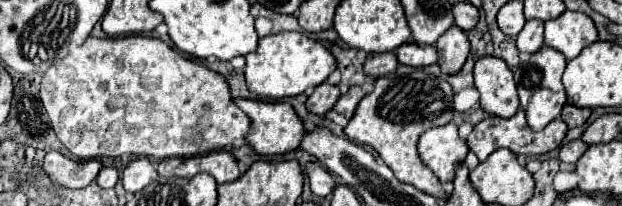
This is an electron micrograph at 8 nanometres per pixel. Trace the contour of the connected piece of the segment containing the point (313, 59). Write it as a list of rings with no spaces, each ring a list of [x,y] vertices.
[[[281,32],[259,40],[259,48],[247,54],[245,80],[247,88],[263,98],[281,100],[289,96],[303,94],[307,88],[315,88],[327,80],[327,76],[337,68],[335,56],[317,40],[307,38],[301,32]]]

